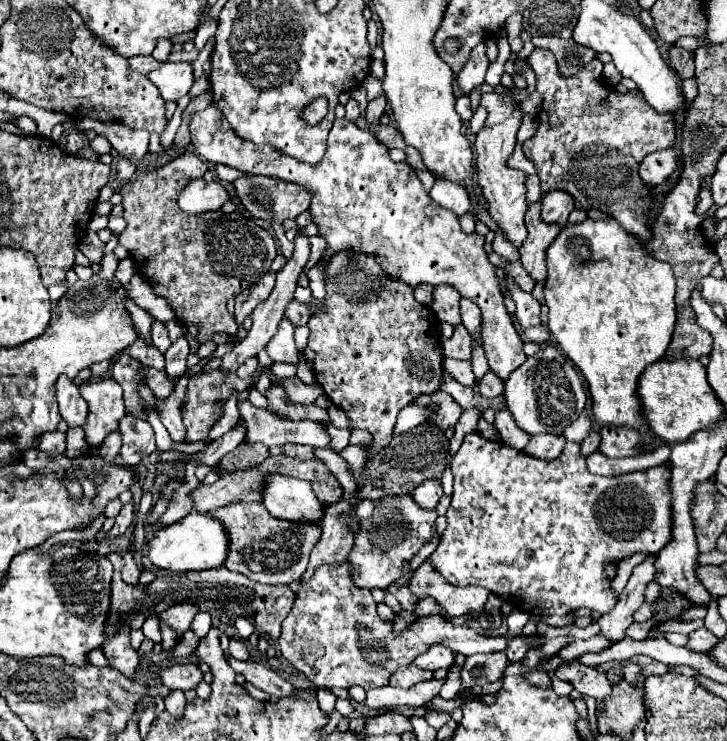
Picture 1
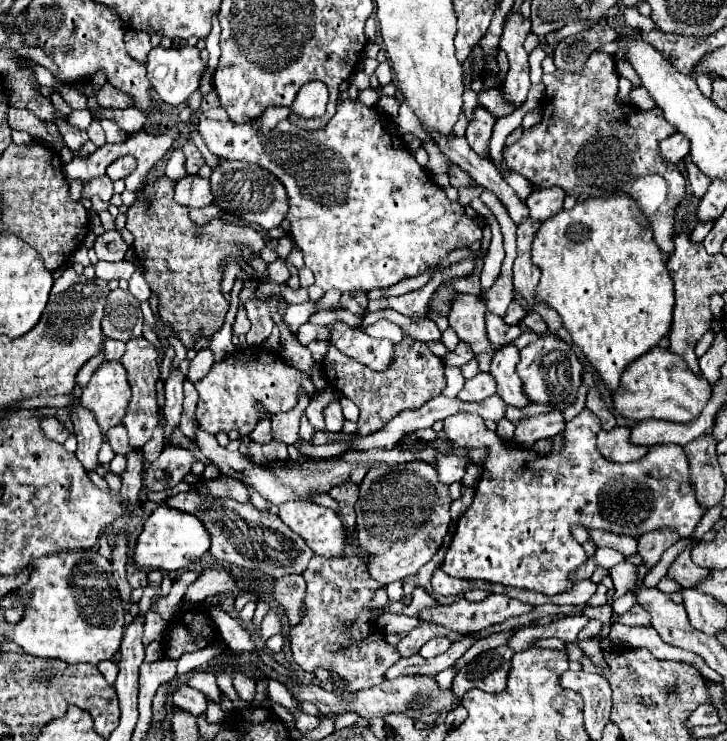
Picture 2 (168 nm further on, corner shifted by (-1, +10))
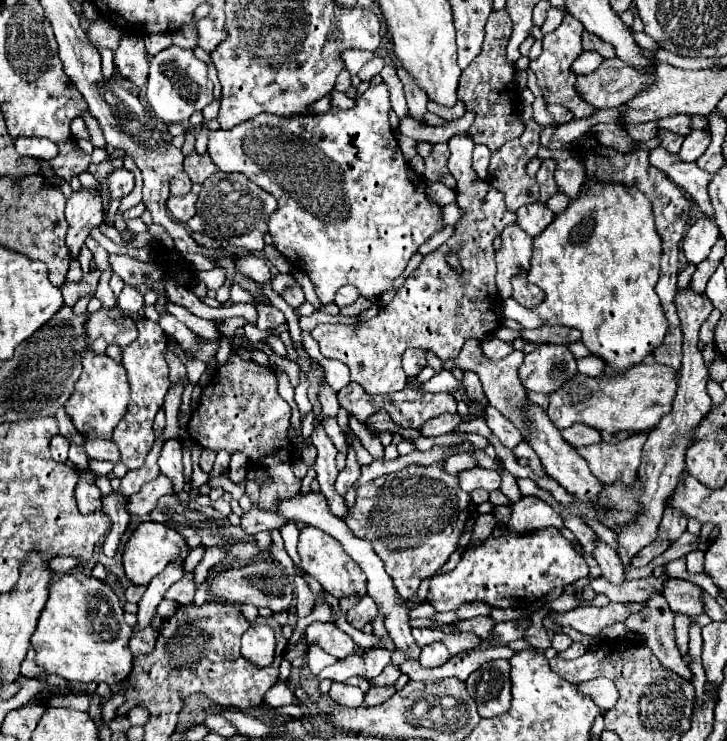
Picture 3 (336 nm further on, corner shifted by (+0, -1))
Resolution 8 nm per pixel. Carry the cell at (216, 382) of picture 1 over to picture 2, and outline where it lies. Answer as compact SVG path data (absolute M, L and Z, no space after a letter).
M248 347L214 363L208 375L196 381L194 385L200 395L196 421L204 431L212 435L218 431L228 433L230 429L238 429L240 435L248 435L258 421L258 411L254 405L256 401L260 401L268 413L278 413L290 411L298 403L300 391L304 391L306 395L316 391L316 385L306 373L288 365L278 353L274 355L272 351L262 347L260 353Z

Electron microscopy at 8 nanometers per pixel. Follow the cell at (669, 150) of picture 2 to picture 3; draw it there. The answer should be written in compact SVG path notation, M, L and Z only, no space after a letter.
M693 130L681 146L681 160L685 162L697 162L699 156L703 156L703 152L707 150L707 146L711 144L711 132L707 130Z

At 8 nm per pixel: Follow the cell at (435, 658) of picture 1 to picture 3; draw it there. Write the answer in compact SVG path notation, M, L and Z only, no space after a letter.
M433 642L429 646L423 648L421 654L421 666L423 668L435 668L435 666L443 666L447 660L451 658L447 646L443 642Z

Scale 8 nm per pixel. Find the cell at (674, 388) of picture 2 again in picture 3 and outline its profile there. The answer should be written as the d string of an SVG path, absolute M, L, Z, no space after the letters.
M637 364L621 374L611 376L585 376L575 372L569 380L555 390L549 400L549 420L557 428L585 424L599 432L649 432L659 420L671 412L671 402L677 392L677 378L671 368L659 364Z

